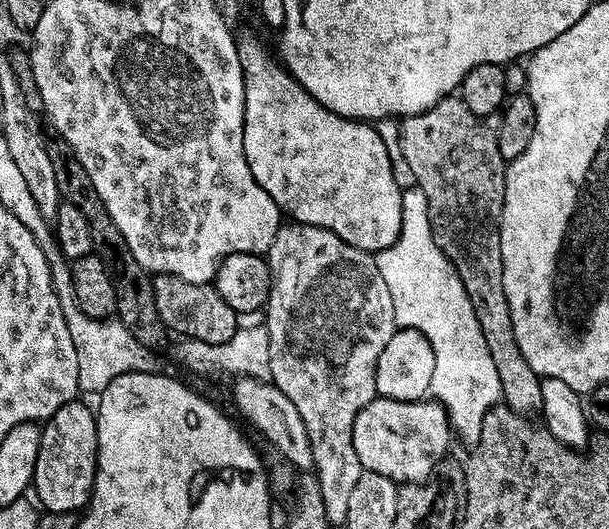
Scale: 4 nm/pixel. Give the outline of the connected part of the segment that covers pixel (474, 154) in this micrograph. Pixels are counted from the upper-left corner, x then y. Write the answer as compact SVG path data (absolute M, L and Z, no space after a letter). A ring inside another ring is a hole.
M457 95L444 97L436 106L424 110L415 116L407 116L398 128L398 148L402 151L402 160L410 167L416 183L422 187L426 217L432 230L436 246L452 262L460 282L468 290L472 310L476 310L474 320L480 322L484 342L488 342L488 354L496 362L496 374L500 374L502 400L510 411L523 418L533 417L542 410L542 380L528 366L512 326L512 314L504 294L504 262L502 261L502 211L504 210L504 190L506 189L507 160L500 154L498 134L489 128L485 119L477 119L469 112L468 106Z

